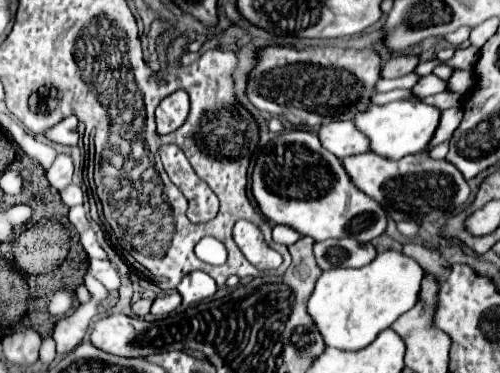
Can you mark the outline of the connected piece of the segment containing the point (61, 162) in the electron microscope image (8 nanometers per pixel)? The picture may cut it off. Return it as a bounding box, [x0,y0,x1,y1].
[47,154,73,190]

